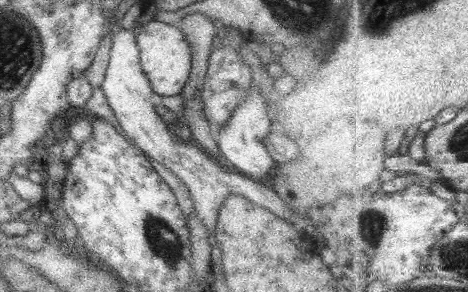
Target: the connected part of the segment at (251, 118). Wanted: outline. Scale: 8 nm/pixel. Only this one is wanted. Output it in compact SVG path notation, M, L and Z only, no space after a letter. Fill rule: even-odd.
M252 84L248 94L232 112L229 120L220 129L214 131L215 142L222 160L250 180L268 183L275 163L263 145L263 138L266 138L272 129L274 127L268 117L264 100L256 86Z

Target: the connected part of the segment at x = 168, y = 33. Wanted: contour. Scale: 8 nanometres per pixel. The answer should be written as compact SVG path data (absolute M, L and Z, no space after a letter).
M151 19L136 30L136 45L140 58L140 67L148 78L150 87L156 95L175 96L180 94L191 68L189 43L177 26Z

